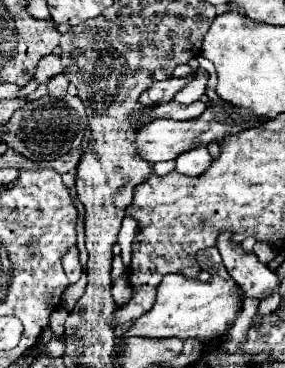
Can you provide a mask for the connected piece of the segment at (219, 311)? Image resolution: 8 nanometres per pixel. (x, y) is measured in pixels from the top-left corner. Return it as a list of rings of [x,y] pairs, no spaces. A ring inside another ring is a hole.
[[[164,275],[158,287],[154,307],[146,315],[142,315],[124,333],[124,337],[196,337],[200,341],[210,341],[214,337],[224,335],[234,325],[234,319],[242,309],[242,297],[242,289],[236,287],[236,281],[222,279],[218,275],[212,275],[208,281],[188,279],[184,275]]]

